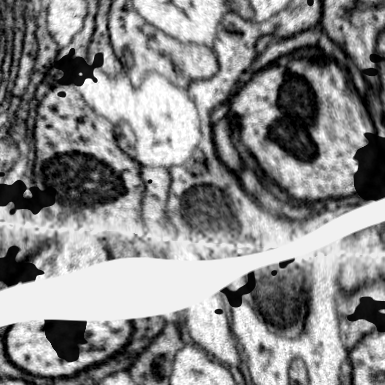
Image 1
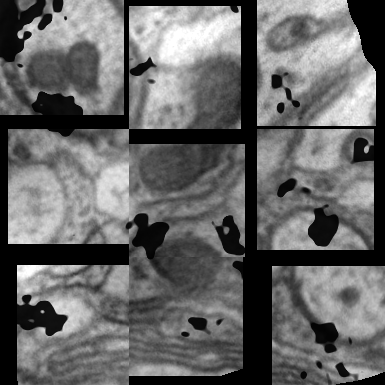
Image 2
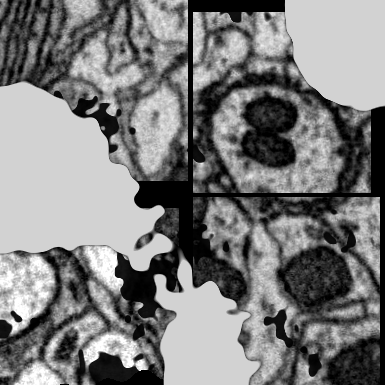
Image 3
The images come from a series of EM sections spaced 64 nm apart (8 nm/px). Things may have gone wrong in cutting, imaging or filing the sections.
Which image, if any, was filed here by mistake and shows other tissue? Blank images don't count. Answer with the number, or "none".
none

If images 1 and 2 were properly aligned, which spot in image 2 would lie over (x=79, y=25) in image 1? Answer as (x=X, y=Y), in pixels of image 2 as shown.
(x=74, y=301)

